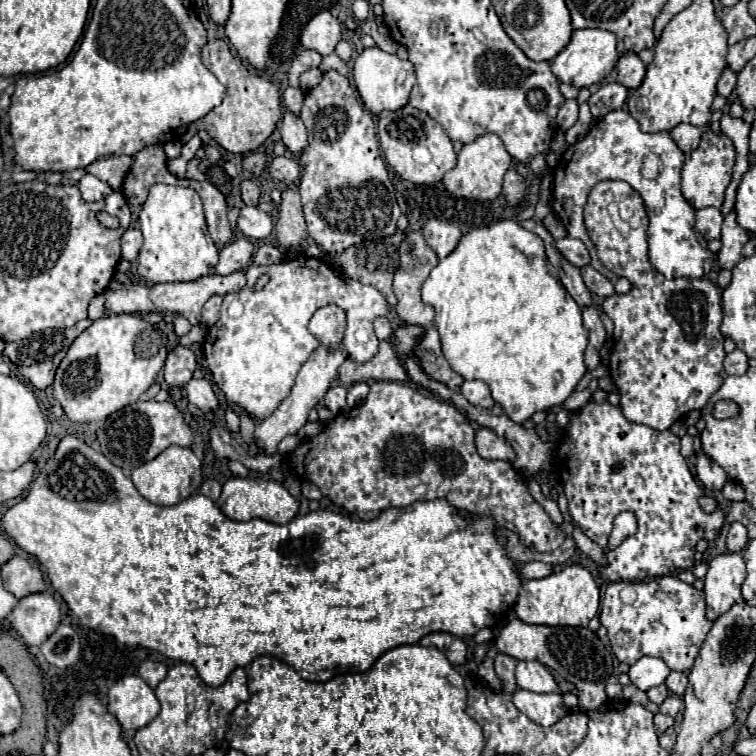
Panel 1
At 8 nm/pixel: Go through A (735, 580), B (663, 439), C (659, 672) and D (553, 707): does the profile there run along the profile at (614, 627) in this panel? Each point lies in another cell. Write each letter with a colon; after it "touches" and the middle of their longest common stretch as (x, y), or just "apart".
A: touches (705, 607)
B: touches (643, 579)
C: touches (653, 656)
D: apart

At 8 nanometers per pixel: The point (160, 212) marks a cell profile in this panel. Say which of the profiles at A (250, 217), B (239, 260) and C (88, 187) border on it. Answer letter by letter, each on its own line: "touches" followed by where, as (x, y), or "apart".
A: apart
B: touches (216, 262)
C: apart

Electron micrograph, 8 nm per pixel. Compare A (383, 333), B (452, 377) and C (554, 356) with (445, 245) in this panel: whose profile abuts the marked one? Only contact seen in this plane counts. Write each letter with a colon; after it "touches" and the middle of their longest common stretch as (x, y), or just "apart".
A: apart
B: apart
C: touches (453, 249)

